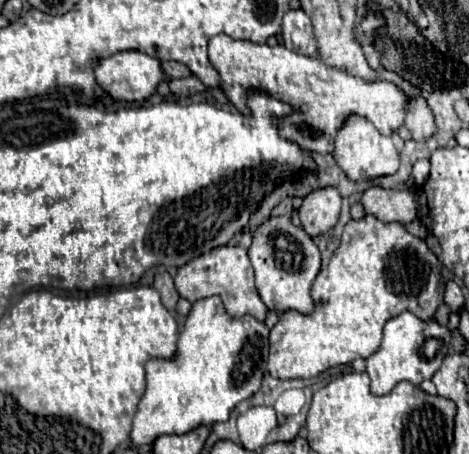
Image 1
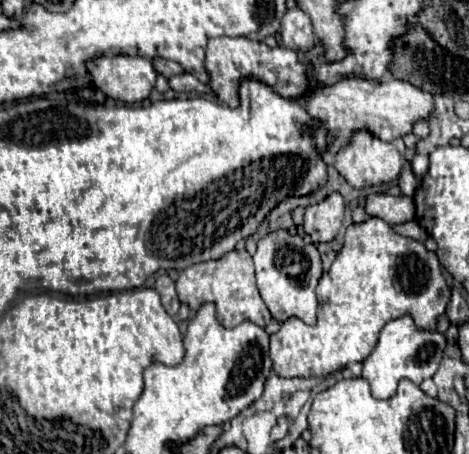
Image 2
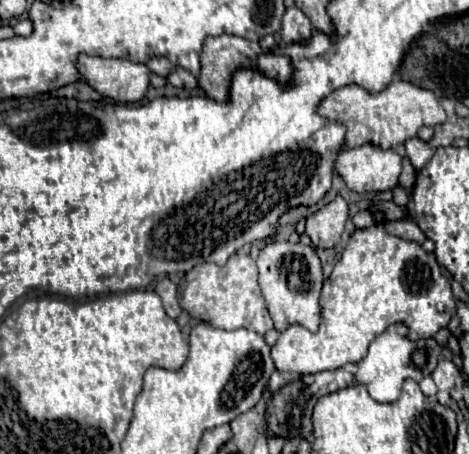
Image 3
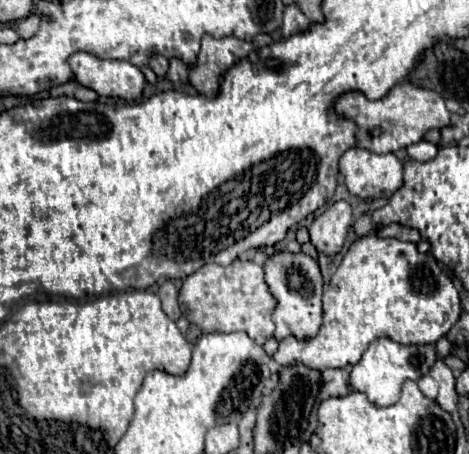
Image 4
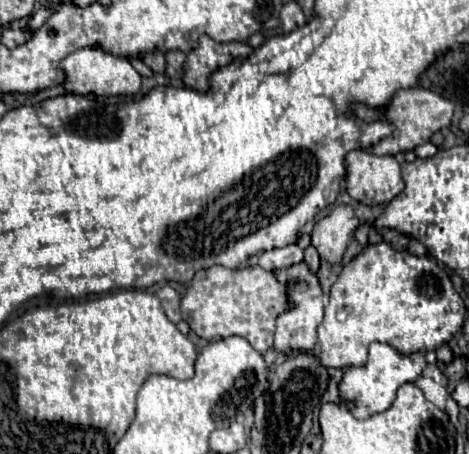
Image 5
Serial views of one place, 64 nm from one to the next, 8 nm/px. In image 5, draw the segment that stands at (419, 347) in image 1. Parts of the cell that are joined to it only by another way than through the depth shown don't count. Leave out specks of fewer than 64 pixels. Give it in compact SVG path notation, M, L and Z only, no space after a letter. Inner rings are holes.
M374 342L370 344L368 352L368 362L364 366L352 366L344 372L344 378L340 382L340 394L342 400L354 402L356 408L352 410L356 418L366 418L376 412L384 412L386 408L392 406L396 400L396 392L402 384L414 382L422 370L426 368L426 354L424 352L414 352L414 354L402 354L390 344Z

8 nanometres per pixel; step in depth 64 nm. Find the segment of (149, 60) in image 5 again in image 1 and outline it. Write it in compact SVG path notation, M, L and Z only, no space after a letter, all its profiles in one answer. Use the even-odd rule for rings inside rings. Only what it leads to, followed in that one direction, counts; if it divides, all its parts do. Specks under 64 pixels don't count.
M162 62L162 68L166 72L168 78L184 78L184 76L192 76L190 68L180 64L180 62Z

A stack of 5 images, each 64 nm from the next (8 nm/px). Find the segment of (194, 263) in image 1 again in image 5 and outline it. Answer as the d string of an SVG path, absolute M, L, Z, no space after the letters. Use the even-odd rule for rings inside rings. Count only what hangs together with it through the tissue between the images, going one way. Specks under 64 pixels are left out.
M212 266L196 272L182 296L182 318L204 340L214 342L232 334L244 336L258 352L266 352L274 342L274 320L288 308L288 298L272 272L260 266L224 268Z

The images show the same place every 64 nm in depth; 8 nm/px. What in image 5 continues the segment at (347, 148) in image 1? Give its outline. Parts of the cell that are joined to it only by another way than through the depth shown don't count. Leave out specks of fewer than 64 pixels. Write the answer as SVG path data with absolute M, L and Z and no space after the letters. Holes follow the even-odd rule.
M350 150L346 164L346 192L366 204L388 202L404 190L400 164L394 156L376 156L368 150Z

